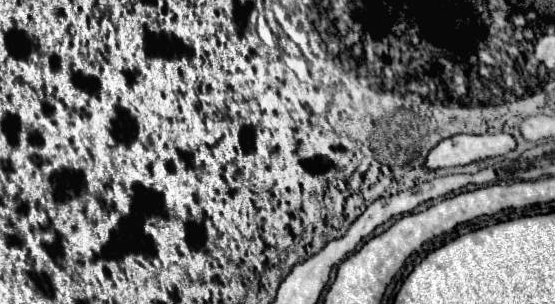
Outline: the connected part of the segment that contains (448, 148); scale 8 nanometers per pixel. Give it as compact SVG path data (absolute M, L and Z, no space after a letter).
M457 134L451 138L441 140L425 158L427 170L447 168L447 166L463 166L485 158L505 156L513 150L513 136L509 134L485 134L485 136L471 136L471 134Z

